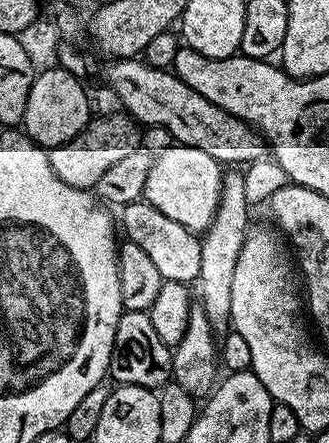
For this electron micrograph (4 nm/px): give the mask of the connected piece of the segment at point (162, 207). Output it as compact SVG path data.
M170 145L155 154L149 168L149 180L145 180L143 198L157 208L157 212L169 216L169 220L177 220L177 224L196 232L205 231L209 224L213 224L213 216L221 200L224 167L213 160L209 152L201 152L201 148Z

